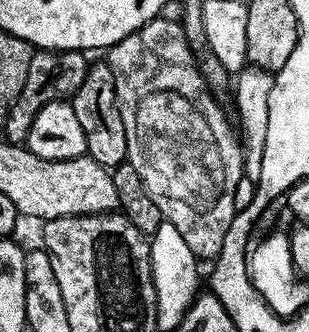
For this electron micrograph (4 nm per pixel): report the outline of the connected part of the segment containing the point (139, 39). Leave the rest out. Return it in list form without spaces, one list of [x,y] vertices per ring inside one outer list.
[[[157,17],[151,19],[146,25],[142,25],[134,33],[122,37],[113,47],[107,48],[106,62],[110,73],[114,73],[114,89],[116,90],[116,100],[118,109],[122,113],[122,125],[126,125],[126,149],[128,150],[127,162],[138,169],[138,177],[142,177],[142,185],[146,185],[146,193],[154,197],[154,205],[164,215],[164,221],[170,222],[178,232],[182,233],[183,240],[189,245],[190,249],[196,254],[197,260],[208,261],[215,260],[220,254],[222,245],[226,241],[226,233],[230,229],[232,219],[235,217],[237,209],[235,207],[235,190],[238,189],[238,181],[246,175],[244,169],[244,155],[240,152],[240,143],[236,140],[236,135],[232,132],[232,127],[228,124],[228,119],[224,116],[224,111],[220,108],[217,96],[204,79],[200,72],[197,52],[192,50],[192,46],[186,41],[186,33],[179,22],[172,19]]]

